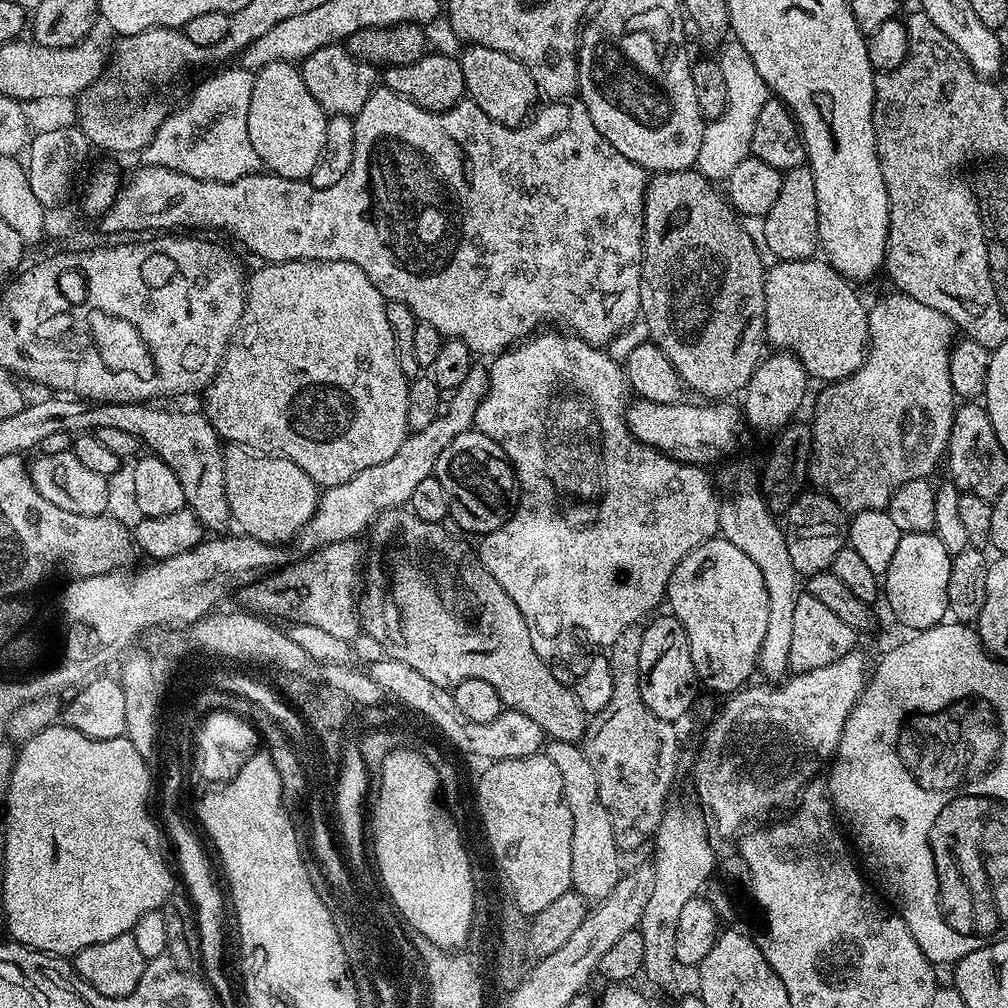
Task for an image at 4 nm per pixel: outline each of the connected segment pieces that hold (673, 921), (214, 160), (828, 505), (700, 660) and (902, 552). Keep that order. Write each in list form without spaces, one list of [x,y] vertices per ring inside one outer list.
[[[669,807],[654,837],[656,864],[652,876],[652,894],[646,902],[646,910],[642,910],[638,931],[642,934],[644,944],[643,975],[656,986],[668,985],[677,967],[674,934],[678,934],[682,906],[701,895],[704,885],[713,879],[718,868],[718,855],[708,841],[709,825],[701,816],[692,808]]]
[[[235,70],[236,72],[220,72],[217,76],[212,76],[209,80],[204,80],[192,92],[192,97],[181,106],[180,109],[169,111],[167,118],[162,122],[162,126],[158,126],[158,134],[154,134],[154,138],[144,148],[142,153],[143,163],[145,165],[153,164],[159,168],[169,168],[175,172],[182,174],[190,174],[190,178],[198,178],[199,180],[217,180],[218,182],[226,182],[231,184],[233,180],[242,178],[251,173],[261,171],[262,165],[258,154],[254,154],[254,146],[250,146],[250,134],[246,130],[246,118],[250,114],[250,94],[254,94],[254,82],[256,81],[256,72],[252,70]]]
[[[805,490],[788,507],[782,520],[786,550],[790,550],[790,562],[801,577],[807,578],[827,572],[831,569],[834,558],[846,547],[849,517],[838,502],[819,490]]]
[[[713,538],[702,542],[674,570],[668,583],[666,604],[671,615],[686,630],[690,642],[690,658],[694,662],[697,677],[712,692],[735,694],[749,683],[757,671],[756,663],[762,650],[762,638],[766,638],[766,622],[770,619],[770,602],[766,598],[766,582],[762,582],[762,570],[734,546],[734,542]]]
[[[905,532],[898,542],[898,550],[894,550],[894,558],[890,562],[887,572],[882,577],[882,596],[888,599],[888,608],[905,624],[906,627],[912,628],[908,630],[923,630],[932,628],[934,625],[941,623],[945,619],[948,612],[948,595],[946,594],[946,586],[950,586],[950,566],[952,565],[953,556],[948,553],[946,546],[942,546],[942,542],[938,542],[938,538],[932,532]]]

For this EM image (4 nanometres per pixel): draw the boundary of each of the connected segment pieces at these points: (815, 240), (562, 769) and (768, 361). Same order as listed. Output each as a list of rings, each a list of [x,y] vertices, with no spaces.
[[[801,166],[784,173],[782,190],[774,206],[764,215],[766,246],[777,261],[810,260],[817,255],[820,248],[818,234],[818,194],[814,194],[814,174],[811,168]]]
[[[549,739],[547,743],[546,755],[550,762],[554,762],[554,766],[558,766],[558,774],[562,774],[564,801],[574,822],[574,839],[570,842],[572,888],[589,902],[605,900],[620,881],[622,853],[616,845],[610,814],[606,814],[606,806],[602,806],[602,798],[598,798],[598,777],[579,743],[554,739]]]
[[[776,350],[765,355],[742,393],[744,399],[742,416],[747,427],[749,424],[756,432],[776,434],[780,429],[793,423],[795,416],[792,415],[803,406],[804,395],[808,392],[808,383],[810,383],[808,371],[792,353]]]

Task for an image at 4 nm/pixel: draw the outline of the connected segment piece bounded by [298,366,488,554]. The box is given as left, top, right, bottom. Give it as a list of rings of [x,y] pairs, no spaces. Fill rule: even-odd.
[[[473,366],[470,374],[466,374],[462,381],[462,386],[451,393],[449,400],[452,401],[449,404],[447,401],[440,416],[434,418],[434,422],[430,422],[426,430],[409,434],[402,446],[398,446],[398,454],[394,454],[394,458],[389,458],[378,466],[370,466],[370,470],[362,470],[362,474],[354,474],[354,478],[350,478],[350,482],[342,482],[342,486],[323,489],[311,522],[299,534],[301,553],[315,552],[328,544],[363,537],[363,532],[367,533],[382,513],[407,505],[422,478],[435,473],[442,450],[446,450],[446,446],[450,446],[450,442],[454,442],[458,434],[469,431],[475,425],[478,406],[487,393],[488,368]]]

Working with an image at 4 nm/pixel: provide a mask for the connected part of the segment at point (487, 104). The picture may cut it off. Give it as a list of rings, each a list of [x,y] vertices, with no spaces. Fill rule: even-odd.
[[[481,44],[471,45],[463,50],[465,52],[459,53],[458,59],[464,75],[464,91],[467,99],[476,104],[482,114],[508,128],[523,124],[533,115],[537,107],[538,89],[530,70],[526,70],[522,62],[518,62],[510,54],[502,54],[502,50],[490,50]]]

